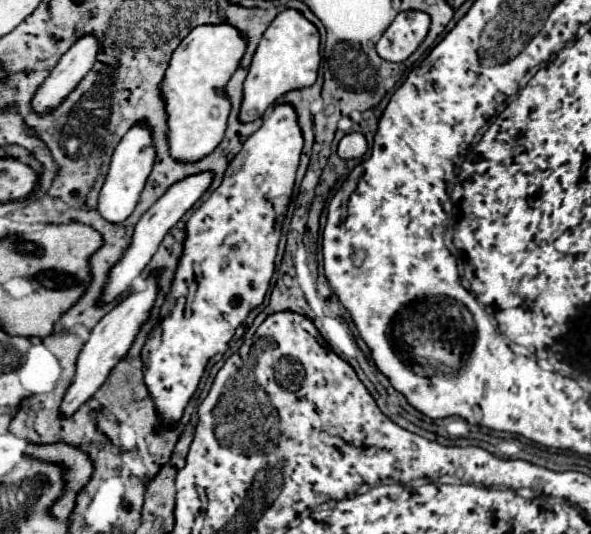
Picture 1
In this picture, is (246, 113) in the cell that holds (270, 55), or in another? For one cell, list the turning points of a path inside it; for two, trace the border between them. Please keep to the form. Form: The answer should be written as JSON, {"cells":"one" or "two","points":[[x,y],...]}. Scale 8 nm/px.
{"cells":"one","points":[[258,84]]}

